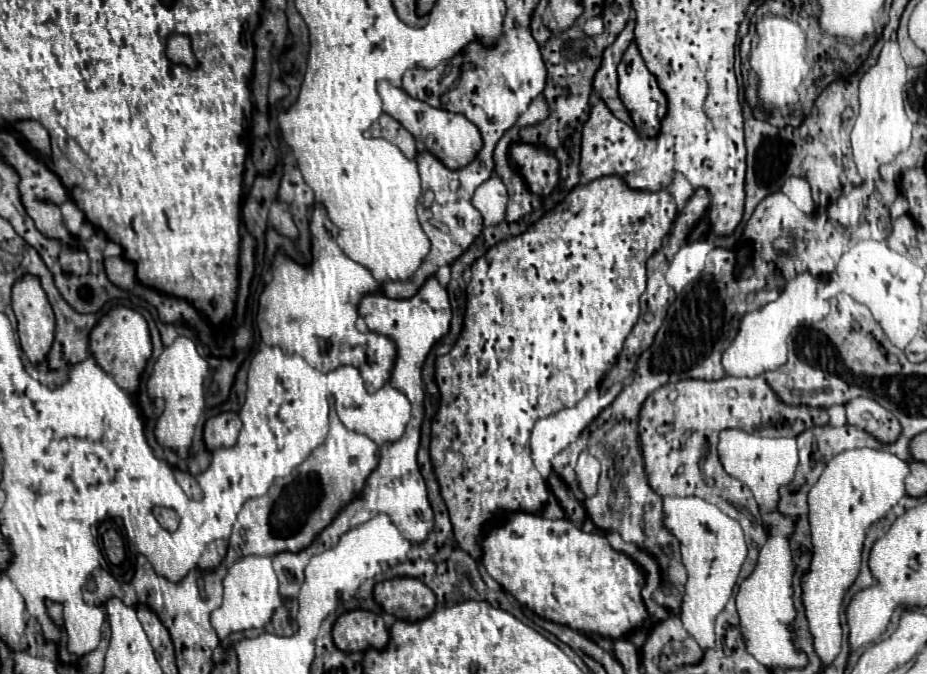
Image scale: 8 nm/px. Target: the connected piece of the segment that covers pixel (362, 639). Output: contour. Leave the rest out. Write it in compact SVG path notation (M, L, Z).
M353 610L337 618L333 626L335 646L343 652L365 652L367 648L383 650L389 642L389 628L383 622L383 616Z

